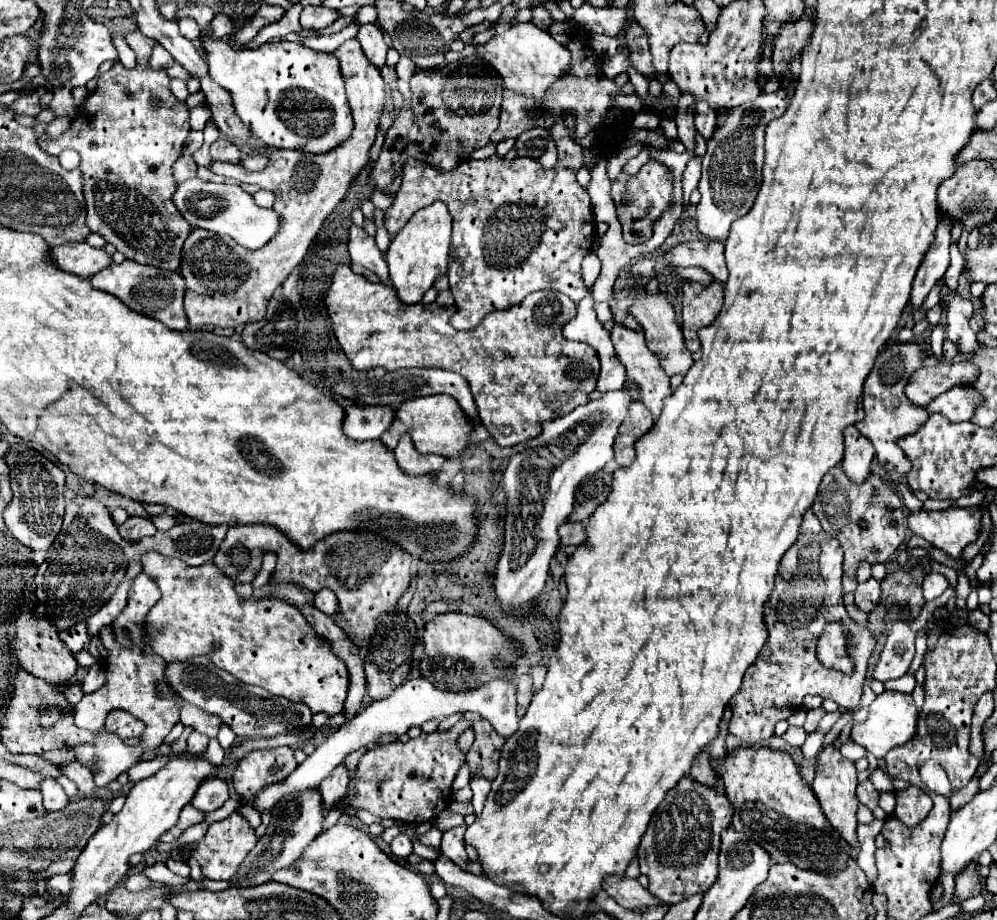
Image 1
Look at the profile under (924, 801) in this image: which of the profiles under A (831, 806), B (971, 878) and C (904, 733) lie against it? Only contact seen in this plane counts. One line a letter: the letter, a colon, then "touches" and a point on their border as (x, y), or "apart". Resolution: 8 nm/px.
A: apart
B: apart
C: apart

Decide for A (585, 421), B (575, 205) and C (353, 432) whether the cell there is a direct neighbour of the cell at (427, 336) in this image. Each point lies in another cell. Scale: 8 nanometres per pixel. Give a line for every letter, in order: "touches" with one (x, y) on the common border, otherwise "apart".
A: touches (554, 418)
B: touches (506, 308)
C: apart

